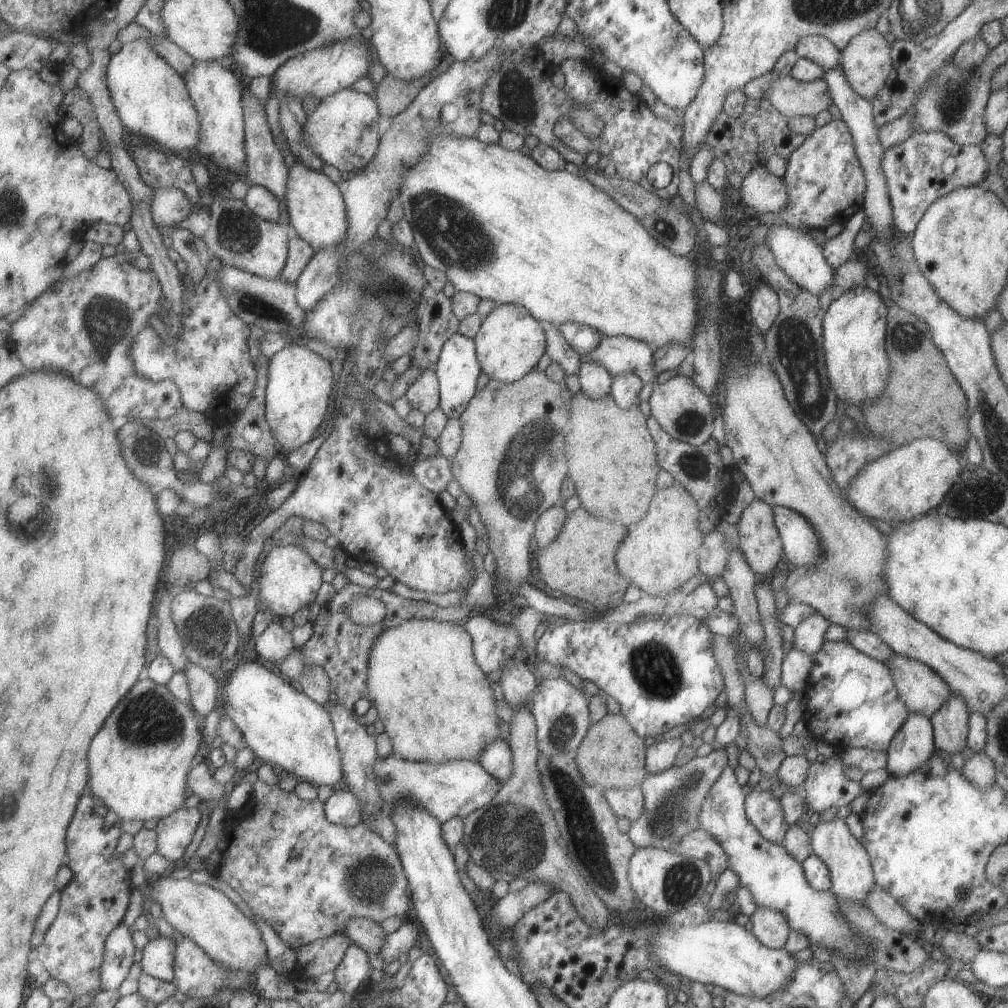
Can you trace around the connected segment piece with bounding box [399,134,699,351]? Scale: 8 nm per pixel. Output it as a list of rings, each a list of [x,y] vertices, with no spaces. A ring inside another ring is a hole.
[[[433,136],[429,138],[429,154],[421,156],[421,160],[407,170],[407,176],[401,184],[399,200],[402,201],[404,216],[413,226],[418,253],[424,264],[442,270],[457,291],[467,291],[482,299],[491,299],[500,305],[517,304],[525,306],[539,321],[557,325],[576,322],[586,324],[597,330],[602,337],[624,336],[645,342],[652,351],[665,344],[683,344],[687,348],[693,340],[693,330],[697,326],[697,296],[695,296],[695,270],[697,262],[686,256],[673,254],[669,248],[661,246],[653,240],[639,224],[639,220],[628,211],[623,210],[609,194],[601,192],[583,175],[573,175],[565,170],[551,172],[535,162],[533,157],[525,156],[519,150],[507,150],[501,144],[485,144],[477,138],[457,138],[457,136]]]

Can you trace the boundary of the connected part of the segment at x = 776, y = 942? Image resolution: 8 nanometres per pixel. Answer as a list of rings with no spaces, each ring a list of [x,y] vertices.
[[[757,907],[748,916],[751,921],[751,932],[760,944],[770,949],[781,949],[787,940],[790,928],[783,914],[773,908]]]

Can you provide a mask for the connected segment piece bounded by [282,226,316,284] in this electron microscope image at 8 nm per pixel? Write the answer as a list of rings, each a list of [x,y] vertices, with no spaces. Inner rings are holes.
[[[290,227],[290,243],[289,243],[289,260],[287,266],[283,270],[283,278],[287,282],[297,282],[299,276],[305,272],[311,260],[316,255],[315,249],[307,240],[303,240],[296,232],[296,229]]]

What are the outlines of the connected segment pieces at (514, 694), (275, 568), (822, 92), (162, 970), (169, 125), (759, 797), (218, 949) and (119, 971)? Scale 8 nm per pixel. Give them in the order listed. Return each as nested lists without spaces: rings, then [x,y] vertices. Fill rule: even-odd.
[[[511,658],[503,668],[500,684],[505,700],[512,709],[531,706],[531,710],[533,710],[533,700],[535,700],[539,682],[535,680],[526,660]]]
[[[294,543],[285,546],[272,545],[258,571],[258,602],[280,618],[293,618],[294,614],[309,602],[314,603],[324,581],[324,568],[307,554],[305,548]]]
[[[790,73],[779,74],[771,78],[769,90],[765,90],[763,99],[781,112],[783,116],[808,116],[828,110],[833,100],[823,78],[811,82],[797,82],[791,78]]]
[[[172,930],[168,931],[165,936],[149,941],[143,948],[141,959],[142,972],[170,983],[176,977],[177,940],[172,937],[172,933]]]
[[[137,39],[122,45],[107,66],[107,80],[119,116],[129,132],[153,140],[167,152],[188,156],[201,144],[201,117],[187,82],[149,40]]]
[[[756,788],[745,795],[744,810],[747,820],[765,840],[782,844],[783,835],[789,826],[784,820],[783,809],[777,797],[769,790],[761,791]]]
[[[169,876],[157,880],[146,889],[148,898],[162,907],[163,916],[172,924],[172,929],[195,940],[215,962],[225,964],[229,970],[246,972],[261,968],[261,962],[269,962],[270,954],[260,927],[251,922],[221,890],[207,883]]]
[[[121,923],[109,935],[101,978],[104,990],[119,990],[135,964],[135,942],[129,926]]]

